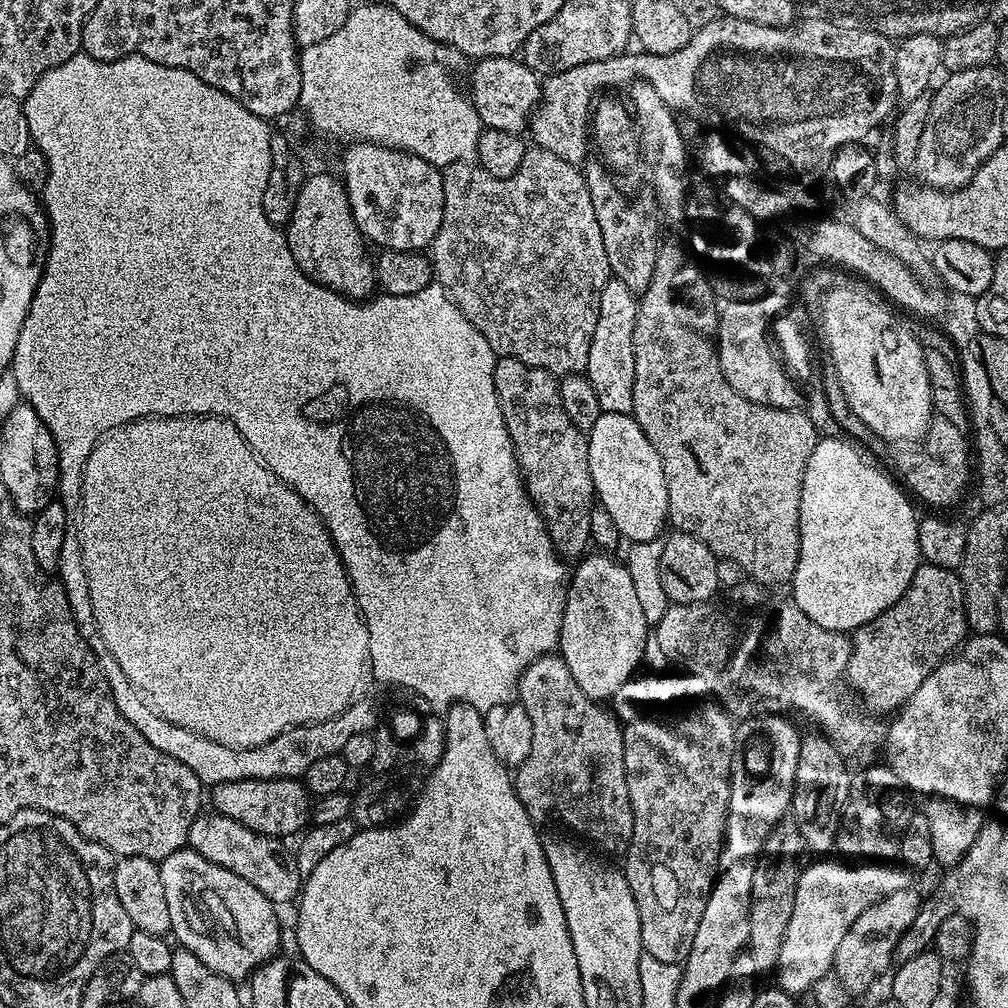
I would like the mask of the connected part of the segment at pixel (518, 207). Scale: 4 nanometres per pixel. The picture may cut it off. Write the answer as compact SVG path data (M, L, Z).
M529 147L522 158L522 164L514 174L505 180L494 178L494 174L486 174L475 163L459 160L446 165L442 170L444 178L444 209L442 210L442 226L438 226L438 234L430 245L430 259L435 283L440 284L448 292L448 297L462 310L462 314L490 342L497 357L509 356L518 358L518 362L526 362L526 366L541 368L559 378L568 372L583 373L590 358L590 342L594 334L594 326L598 326L598 302L602 294L602 286L610 279L608 255L602 242L602 226L598 226L598 218L594 214L594 202L590 202L590 190L584 181L584 173L577 165L562 162L558 154L550 154L545 148Z

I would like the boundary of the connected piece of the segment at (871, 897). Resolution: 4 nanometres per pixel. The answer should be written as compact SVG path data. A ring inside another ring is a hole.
M820 858L817 864L812 864L801 871L798 886L794 894L794 914L790 914L790 926L786 926L786 938L782 938L782 954L780 963L774 969L775 983L782 989L793 994L812 990L816 983L834 968L838 954L838 946L846 935L846 930L858 922L858 914L870 910L874 902L882 902L889 894L897 890L913 887L913 873L899 863L892 862L841 862L839 859Z

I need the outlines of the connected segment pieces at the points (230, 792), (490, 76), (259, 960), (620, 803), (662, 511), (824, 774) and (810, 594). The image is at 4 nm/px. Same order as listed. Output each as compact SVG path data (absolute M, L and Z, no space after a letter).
M299 779L239 780L211 785L211 807L263 836L295 837L309 827L313 801Z
M495 56L477 60L471 66L472 77L468 80L468 88L466 84L466 95L474 110L478 110L481 125L494 130L523 133L529 127L532 112L540 102L541 77L516 56Z
M187 846L159 861L159 866L162 886L166 889L166 906L170 906L171 935L177 936L180 939L177 941L183 947L198 954L198 958L202 958L202 962L206 962L210 970L233 982L247 981L257 968L261 968L281 951L277 905L272 904L266 894L261 894L257 888L250 886L246 878L238 878L238 874L230 874L230 870L214 866L214 862L206 862L202 854L193 852Z
M549 654L538 657L531 666L520 676L520 687L518 689L518 703L524 707L526 714L530 714L530 726L534 726L534 739L530 745L530 754L526 754L526 762L522 762L514 772L514 783L516 793L526 806L526 814L538 826L544 826L547 820L557 820L560 824L565 824L568 828L577 828L581 832L579 835L585 841L591 842L597 849L608 852L623 853L632 842L634 834L634 814L630 806L630 790L626 790L626 762L624 761L624 729L619 720L612 715L611 711L603 703L591 700L586 694L582 694L582 689L578 687L578 682L574 682L574 674L570 674L570 666L558 654Z
M601 412L598 422L594 422L586 435L596 499L614 518L621 537L632 544L657 539L668 520L666 478L662 458L650 446L650 438L642 434L642 426L630 414Z
M822 734L801 735L798 746L796 785L792 791L791 819L795 820L809 853L828 854L836 847L840 819L850 794L853 773L848 772L849 761Z
M844 438L817 439L814 450L806 462L806 470L802 478L802 498L800 499L800 557L790 581L791 603L796 604L798 610L802 610L802 614L806 614L806 618L810 618L810 622L818 622L818 626L826 626L826 630L845 634L855 632L857 628L878 618L878 614L882 614L890 606L894 606L894 602L898 602L898 598L902 598L902 594L906 594L906 586L910 586L914 574L920 569L922 563L918 546L918 515L916 516L915 510L912 509L913 501L909 499L905 489L895 479L892 481L890 477L883 476L874 465L867 464L851 446L853 447Z

